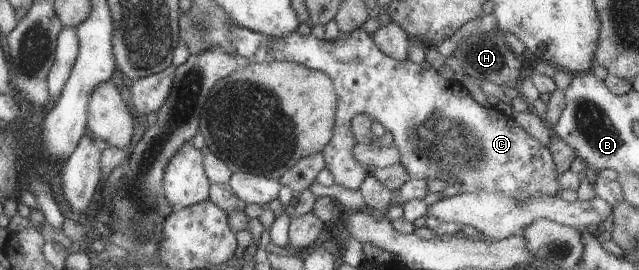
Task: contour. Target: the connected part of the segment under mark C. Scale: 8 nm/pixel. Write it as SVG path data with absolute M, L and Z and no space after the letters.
M233 25L229 28L229 36L233 42L231 48L235 48L237 56L242 57L245 63L286 61L301 64L307 69L323 72L333 82L337 94L333 134L321 152L325 158L325 169L333 177L334 183L343 189L358 191L359 184L370 173L351 156L351 148L355 140L349 122L357 114L369 116L372 122L383 124L385 131L391 133L392 144L399 150L401 156L400 164L411 179L441 180L446 181L448 186L459 184L462 192L466 193L479 192L479 190L501 192L514 200L546 195L556 196L557 190L561 189L557 184L558 175L548 148L527 134L523 128L519 128L511 116L501 114L499 110L495 110L495 107L483 108L473 100L459 82L445 80L432 67L425 70L421 65L416 65L409 60L399 62L383 55L370 35L361 29L353 30L349 34L340 33L336 40L318 40L311 34L301 36L297 32L291 32L281 38L269 38Z

